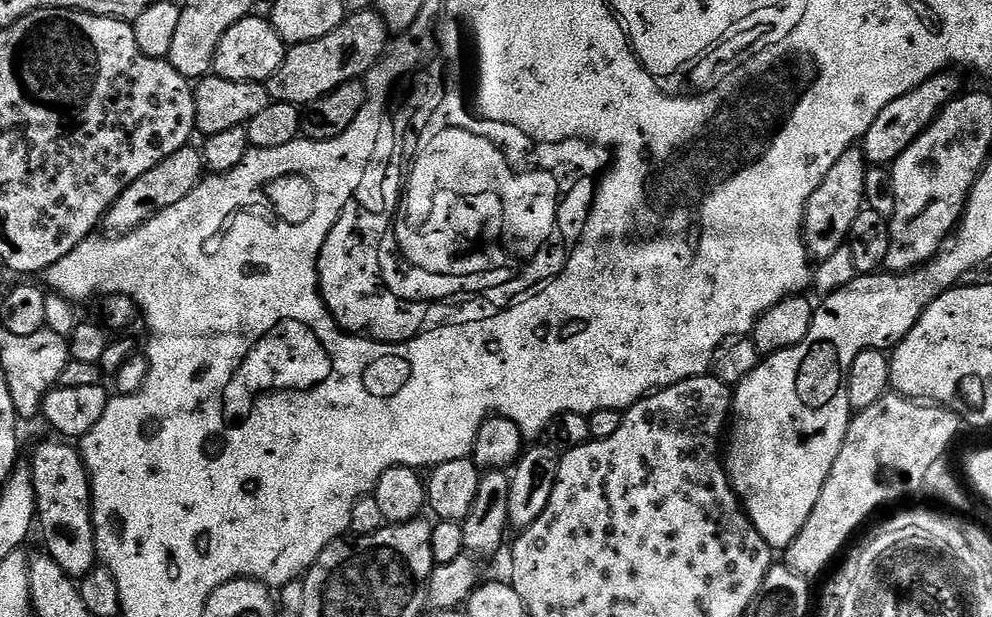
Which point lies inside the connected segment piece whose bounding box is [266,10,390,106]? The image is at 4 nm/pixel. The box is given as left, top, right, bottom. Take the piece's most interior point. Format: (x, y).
(310, 70)

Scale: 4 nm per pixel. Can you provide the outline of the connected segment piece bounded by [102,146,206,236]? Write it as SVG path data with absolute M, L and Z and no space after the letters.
M195 146L182 148L170 154L170 158L158 162L154 170L146 170L146 174L138 178L138 182L130 185L114 204L112 211L104 217L103 227L105 229L108 227L109 233L127 236L128 233L142 226L150 218L154 218L162 210L174 206L174 202L182 202L182 198L189 196L198 187L200 181L205 179L205 176L206 165L203 151Z

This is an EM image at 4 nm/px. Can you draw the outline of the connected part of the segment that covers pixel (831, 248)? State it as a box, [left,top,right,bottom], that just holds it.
[804,146,868,262]

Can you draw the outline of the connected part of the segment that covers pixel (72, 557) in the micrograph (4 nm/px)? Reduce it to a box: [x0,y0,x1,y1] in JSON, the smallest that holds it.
[30,443,97,582]

